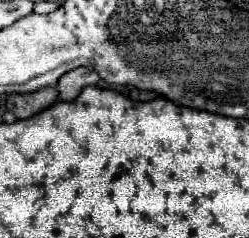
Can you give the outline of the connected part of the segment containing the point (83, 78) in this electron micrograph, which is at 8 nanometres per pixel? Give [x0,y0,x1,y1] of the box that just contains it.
[57,66,99,102]

